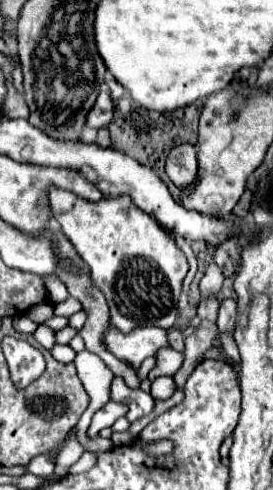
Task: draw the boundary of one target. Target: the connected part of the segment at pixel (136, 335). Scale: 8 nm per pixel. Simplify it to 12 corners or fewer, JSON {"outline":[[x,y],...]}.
{"outline":[[111,323],[103,343],[133,369],[169,347],[161,327],[121,333]]}

